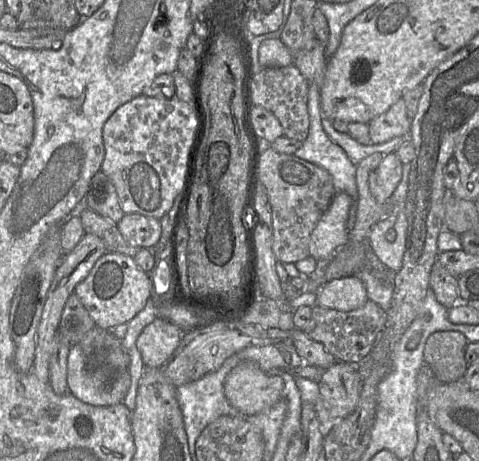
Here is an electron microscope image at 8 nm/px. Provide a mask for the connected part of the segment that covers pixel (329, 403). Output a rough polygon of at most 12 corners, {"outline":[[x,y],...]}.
{"outline":[[336,362],[318,383],[332,427],[356,408],[356,365]]}

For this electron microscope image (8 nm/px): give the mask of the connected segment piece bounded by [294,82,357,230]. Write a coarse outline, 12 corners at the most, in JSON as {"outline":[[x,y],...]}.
{"outline":[[309,82],[309,134],[294,155],[328,171],[354,202],[357,165],[323,129],[320,88]]}

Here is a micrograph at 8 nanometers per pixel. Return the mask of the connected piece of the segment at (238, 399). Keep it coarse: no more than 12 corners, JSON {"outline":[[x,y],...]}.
{"outline":[[255,363],[224,382],[229,404],[256,415],[282,399],[284,380]]}

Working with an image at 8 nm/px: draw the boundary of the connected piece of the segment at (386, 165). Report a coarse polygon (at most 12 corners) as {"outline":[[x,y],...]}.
{"outline":[[386,155],[375,170],[372,196],[384,203],[402,178],[403,163]]}

